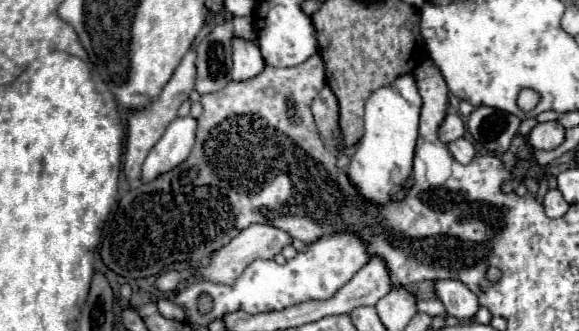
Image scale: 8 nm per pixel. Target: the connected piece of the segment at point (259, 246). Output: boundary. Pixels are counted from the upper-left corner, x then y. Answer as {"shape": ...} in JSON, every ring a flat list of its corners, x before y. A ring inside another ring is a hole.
{"shape":[[252,224,248,226,244,232,240,232,236,238,232,238,232,242,224,248,220,248,220,252,216,252,216,256,212,256,212,260,208,260,206,264,202,264,198,268,198,272,202,274,202,278,212,280,212,282,222,282,222,284,234,284,234,280,254,262,254,260,274,260,276,254,282,252,284,246,292,244,292,236,276,226,270,224]]}

